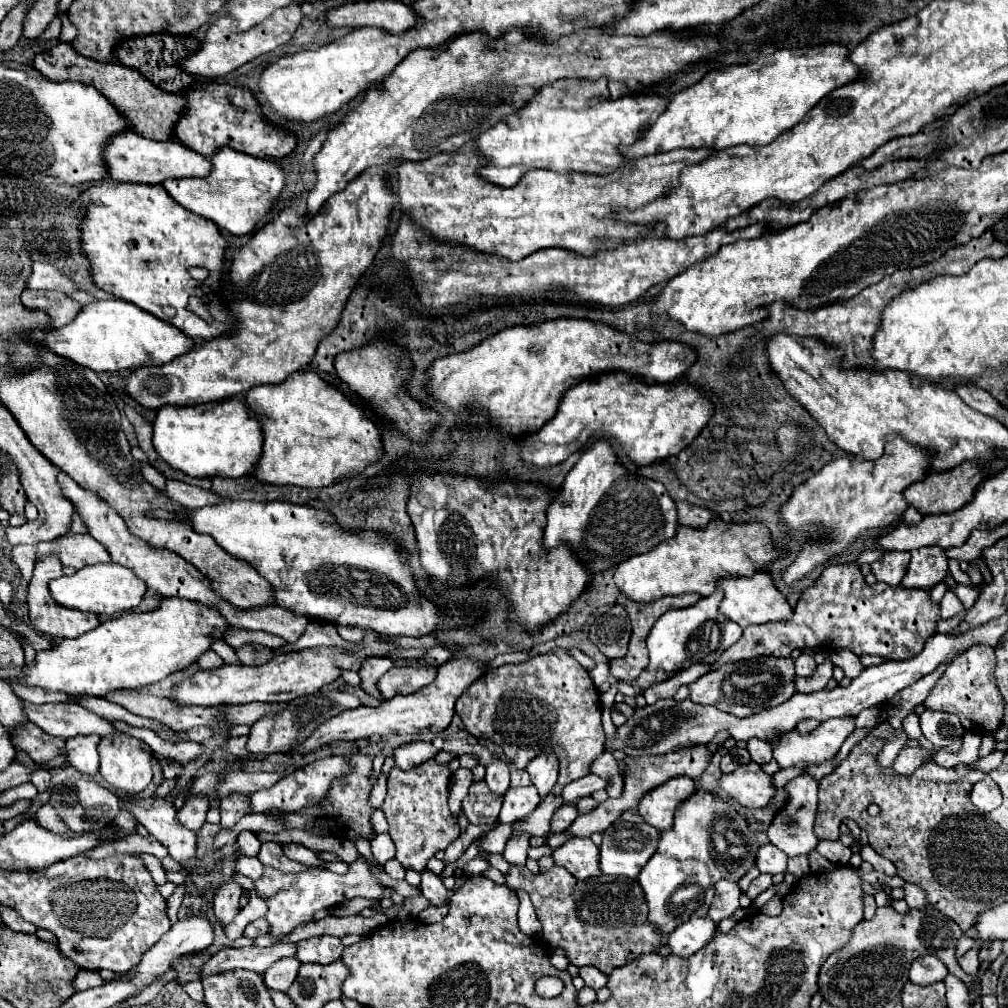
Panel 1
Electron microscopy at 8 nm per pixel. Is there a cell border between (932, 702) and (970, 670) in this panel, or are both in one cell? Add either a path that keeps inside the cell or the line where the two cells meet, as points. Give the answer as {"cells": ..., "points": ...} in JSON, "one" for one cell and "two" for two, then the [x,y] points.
{"cells":"one","points":[[943,697]]}

